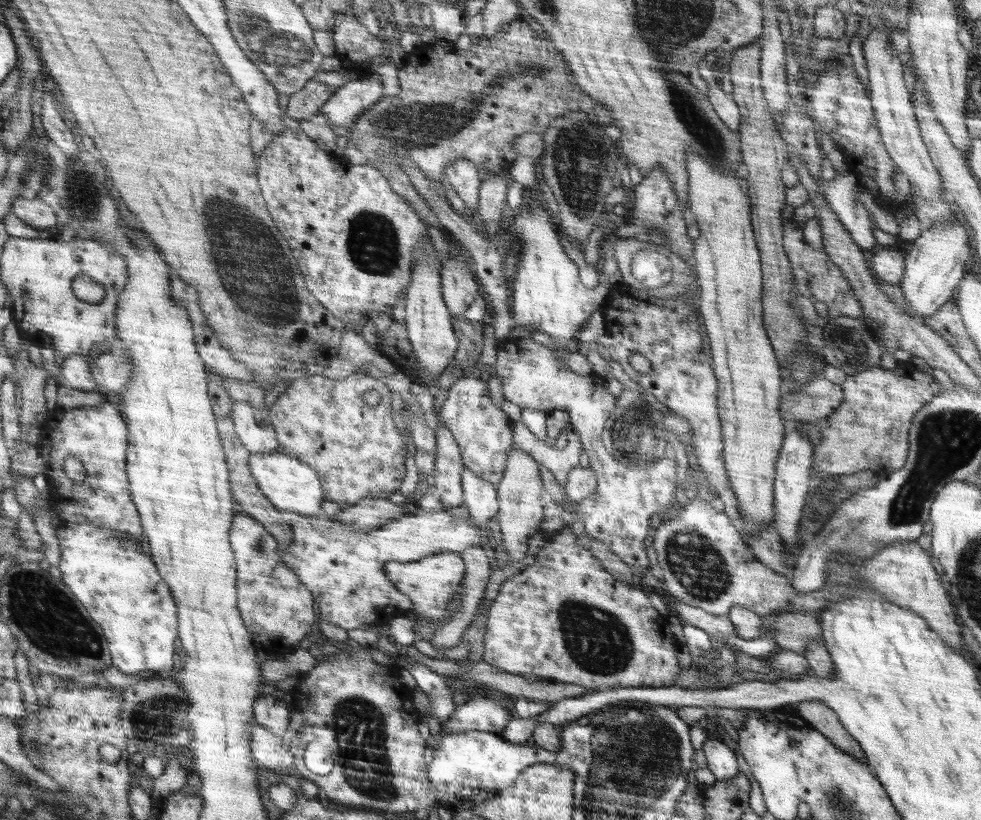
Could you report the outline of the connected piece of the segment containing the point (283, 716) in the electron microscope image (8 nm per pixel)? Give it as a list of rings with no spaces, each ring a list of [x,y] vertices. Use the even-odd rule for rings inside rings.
[[[268,694],[255,703],[254,709],[258,725],[280,738],[286,736],[290,725],[291,709],[284,700]]]

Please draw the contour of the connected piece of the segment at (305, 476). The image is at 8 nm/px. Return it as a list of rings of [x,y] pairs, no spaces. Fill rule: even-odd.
[[[252,452],[248,456],[248,467],[252,477],[256,479],[258,487],[264,493],[264,496],[279,510],[296,512],[300,516],[319,516],[323,515],[322,502],[325,500],[322,480],[318,473],[304,461],[296,457],[288,456],[280,452]]]

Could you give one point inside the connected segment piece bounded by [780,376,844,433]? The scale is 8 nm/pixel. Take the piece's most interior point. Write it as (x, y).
(819, 398)

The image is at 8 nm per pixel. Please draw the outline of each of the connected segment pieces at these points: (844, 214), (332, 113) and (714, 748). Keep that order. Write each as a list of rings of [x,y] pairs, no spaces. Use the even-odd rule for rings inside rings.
[[[836,172],[833,180],[820,181],[820,184],[830,210],[838,216],[855,244],[866,255],[878,248],[872,232],[871,218],[858,197],[858,178],[850,172]]]
[[[375,73],[357,76],[353,81],[342,85],[323,104],[320,114],[333,125],[351,126],[364,110],[371,108],[382,95],[382,77]]]
[[[711,735],[701,749],[707,758],[708,770],[714,774],[716,781],[728,782],[740,772],[736,754],[722,735]]]

